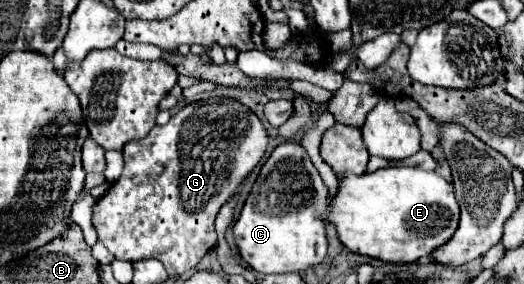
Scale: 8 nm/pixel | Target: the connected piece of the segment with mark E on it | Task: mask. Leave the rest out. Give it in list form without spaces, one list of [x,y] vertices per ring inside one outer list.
[[[384,167],[374,173],[352,175],[346,173],[338,179],[338,191],[330,199],[322,219],[334,225],[340,243],[356,253],[384,263],[414,263],[444,245],[458,229],[460,207],[454,197],[454,187],[436,171],[422,171],[418,167]]]

